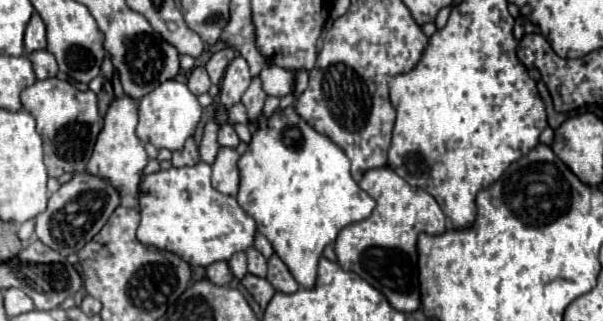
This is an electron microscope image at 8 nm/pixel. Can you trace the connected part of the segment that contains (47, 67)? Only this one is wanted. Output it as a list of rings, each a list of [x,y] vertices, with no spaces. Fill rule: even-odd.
[[[39,50],[39,52],[31,52],[27,56],[33,64],[33,70],[35,70],[35,76],[39,80],[43,78],[53,78],[57,76],[57,62],[55,62],[55,56],[47,50]]]

